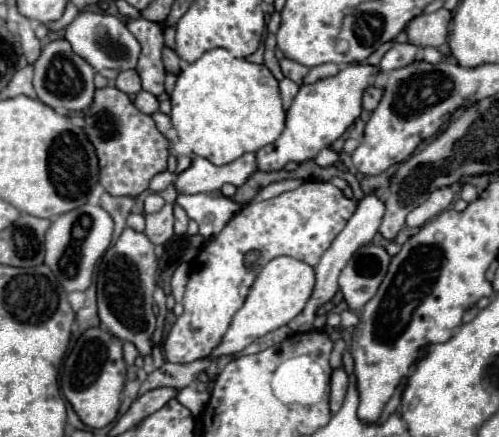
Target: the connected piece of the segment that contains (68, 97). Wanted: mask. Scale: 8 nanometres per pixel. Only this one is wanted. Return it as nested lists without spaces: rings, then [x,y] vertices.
[[[66,39],[50,41],[38,61],[34,63],[34,89],[38,99],[52,109],[68,109],[68,111],[84,111],[90,107],[94,97],[94,69],[82,57],[78,57]]]

